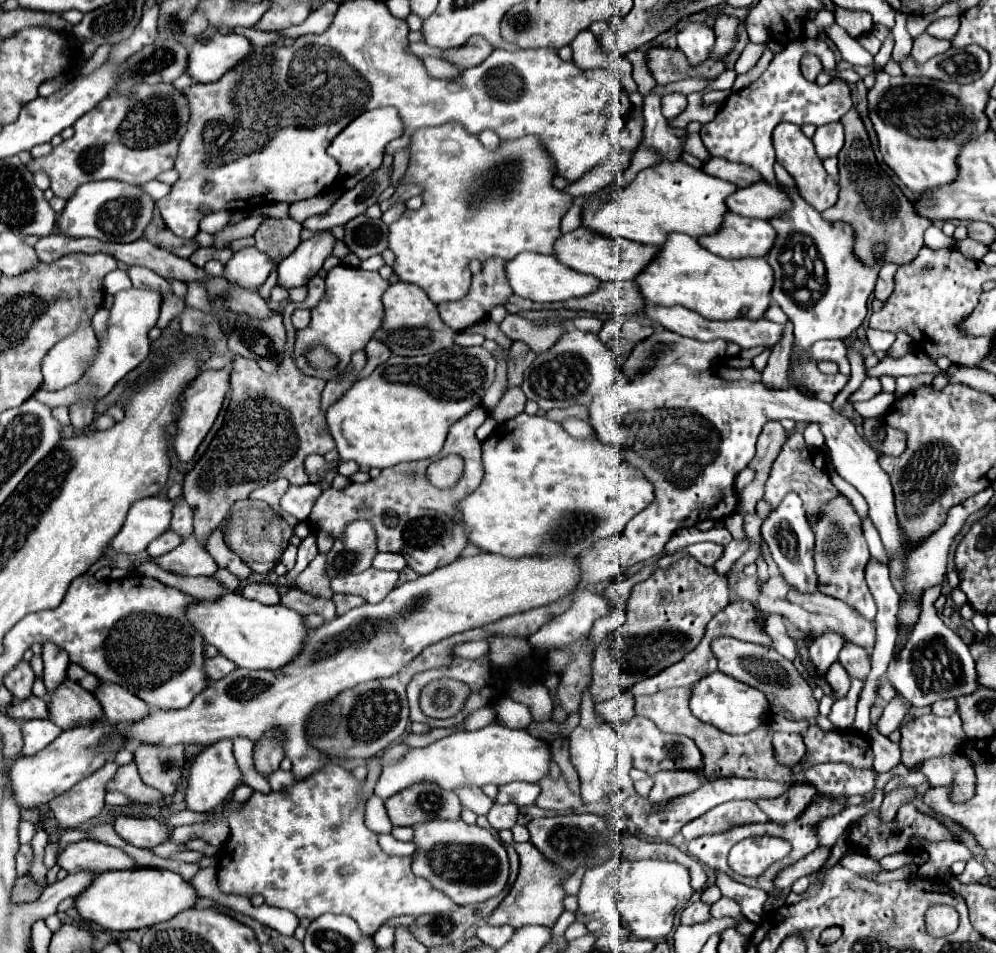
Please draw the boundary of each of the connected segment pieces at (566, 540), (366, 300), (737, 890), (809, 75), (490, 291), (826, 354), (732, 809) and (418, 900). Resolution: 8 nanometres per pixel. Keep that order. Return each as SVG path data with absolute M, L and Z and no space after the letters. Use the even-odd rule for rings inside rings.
M526 415L500 423L494 433L482 441L482 459L486 475L480 487L456 503L462 513L468 543L484 553L496 553L510 559L520 557L580 557L600 539L618 535L628 519L644 511L654 501L654 487L632 467L614 445L600 443L596 435L586 439L570 437L560 423L544 415Z
M338 265L334 269L328 271L326 275L326 295L324 299L318 303L318 307L312 309L312 321L306 329L296 333L296 345L294 345L294 359L296 365L302 373L312 375L312 377L320 377L320 379L332 379L336 375L340 375L346 365L350 363L350 355L354 351L360 351L366 347L366 343L370 341L372 333L380 327L382 315L384 315L384 307L382 307L382 293L388 289L388 281L382 279L378 273L372 271L364 271L360 267L352 269L352 267L344 267ZM322 345L332 357L338 359L336 367L332 369L318 369L312 367L306 359L306 353L312 351L314 347Z
M716 871L716 885L720 887L724 897L730 897L740 903L742 913L752 921L758 923L762 921L762 905L766 901L766 893L754 887L746 887L732 877L724 875L724 871Z
M806 55L806 57L802 59L802 75L804 75L804 79L814 81L816 75L818 75L820 71L822 71L822 63L820 63L818 57L814 57L814 55Z
M488 259L484 265L482 265L482 273L472 277L472 287L468 291L468 295L460 301L450 301L450 303L440 303L438 305L438 313L440 313L440 319L454 331L454 333L460 333L476 323L482 323L488 319L492 307L496 305L504 305L508 301L508 295L512 293L510 285L506 283L506 277L504 277L504 259Z
M818 341L812 347L812 355L816 361L828 359L838 363L839 372L844 375L850 375L850 365L846 357L846 347L844 341Z
M728 801L708 811L708 815L700 815L700 819L692 819L692 823L686 823L680 833L688 843L700 835L724 833L736 825L764 821L768 821L768 815L764 815L764 811L754 801Z
M328 763L328 767L322 767L316 775L308 775L282 791L272 791L268 795L254 791L240 811L234 811L225 818L230 827L230 839L218 853L220 891L246 897L258 893L266 899L266 905L288 909L298 917L308 917L310 921L324 913L348 915L366 935L374 935L382 923L392 917L418 917L424 913L456 909L452 899L434 889L426 879L412 873L412 857L390 857L378 847L376 833L364 825L364 803L358 795L362 785L364 781L354 779L344 767Z

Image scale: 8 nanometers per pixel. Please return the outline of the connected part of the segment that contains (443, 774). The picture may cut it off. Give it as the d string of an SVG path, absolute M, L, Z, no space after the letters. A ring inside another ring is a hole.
M490 723L478 731L452 733L424 749L408 749L408 753L382 769L374 795L388 799L416 783L436 783L446 791L458 791L460 787L482 787L486 783L504 785L512 781L538 783L548 775L550 747L546 741L530 735L526 729L508 729L498 723Z

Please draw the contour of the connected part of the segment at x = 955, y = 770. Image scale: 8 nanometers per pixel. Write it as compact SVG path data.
M960 753L926 759L924 763L920 763L920 769L916 767L910 771L924 773L932 787L952 785L950 799L954 803L968 801L976 789L976 773L974 773L970 761Z

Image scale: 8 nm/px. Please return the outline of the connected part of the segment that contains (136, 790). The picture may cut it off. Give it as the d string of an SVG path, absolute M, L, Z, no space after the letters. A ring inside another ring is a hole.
M136 763L122 765L114 775L114 779L108 783L108 791L120 791L138 803L158 803L164 797L160 791L148 787L140 779Z

